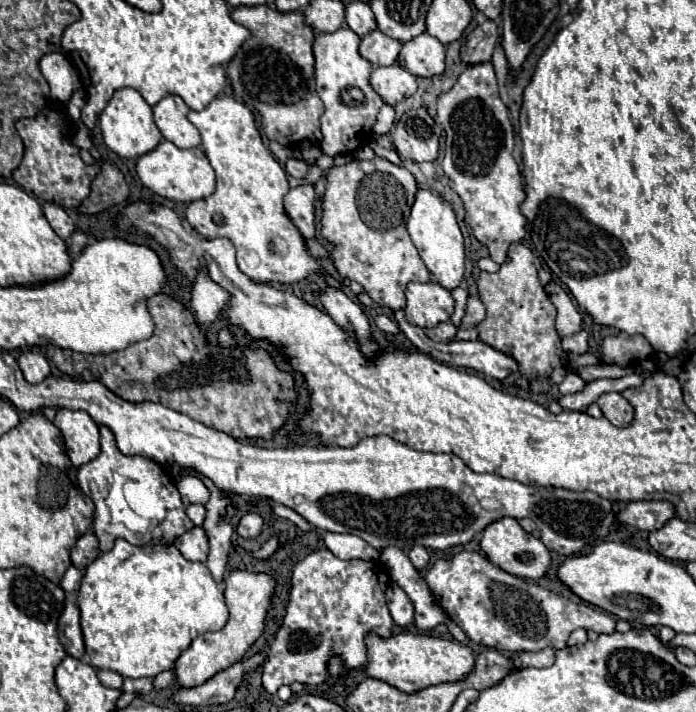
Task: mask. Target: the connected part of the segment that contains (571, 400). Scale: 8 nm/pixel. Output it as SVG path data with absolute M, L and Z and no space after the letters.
M627 374L623 378L617 378L617 380L593 380L593 382L587 382L585 388L577 394L567 394L567 396L561 396L557 402L565 408L565 410L575 410L575 412L585 412L595 400L597 396L605 394L605 392L623 392L625 388L631 388L631 386L639 386L643 382L643 378L639 374Z

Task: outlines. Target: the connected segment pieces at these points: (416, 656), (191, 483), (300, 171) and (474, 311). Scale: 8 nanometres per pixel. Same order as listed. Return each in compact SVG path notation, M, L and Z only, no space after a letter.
M401 630L383 638L375 632L367 632L367 664L363 666L365 674L371 678L385 680L401 692L413 692L413 688L427 688L429 684L443 684L445 680L457 680L457 676L465 676L469 668L473 668L473 650L461 642L437 638L423 632Z
M183 476L177 480L177 490L181 494L183 504L207 504L209 500L209 490L205 488L205 484L195 478L195 476Z
M289 158L289 160L285 162L285 170L287 170L291 176L295 176L295 178L305 178L309 166L307 166L305 162L297 160L297 158Z
M469 298L465 316L461 320L461 326L463 328L473 328L479 322L483 322L483 318L485 318L485 306L483 306L483 302L479 298Z

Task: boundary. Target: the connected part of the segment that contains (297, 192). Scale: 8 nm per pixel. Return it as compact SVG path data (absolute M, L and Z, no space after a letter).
M311 182L291 188L285 194L285 212L305 238L315 236L315 190Z

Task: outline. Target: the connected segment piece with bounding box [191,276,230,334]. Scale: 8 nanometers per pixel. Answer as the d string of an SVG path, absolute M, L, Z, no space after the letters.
M199 278L193 284L193 298L191 298L191 310L195 314L195 322L199 324L201 332L205 334L205 328L219 316L223 306L229 301L229 292L221 288L209 278Z

